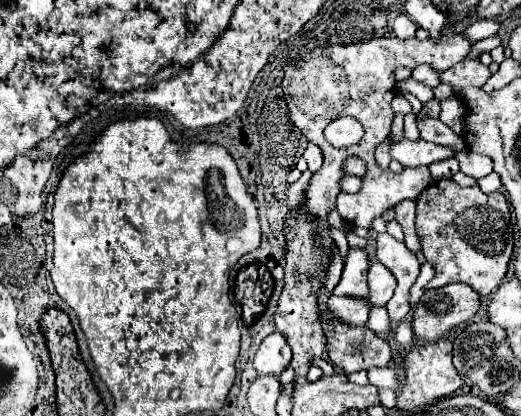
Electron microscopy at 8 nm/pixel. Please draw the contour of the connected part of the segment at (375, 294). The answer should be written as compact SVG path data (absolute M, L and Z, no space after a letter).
M377 260L369 264L369 302L373 306L385 306L395 292L393 274Z

